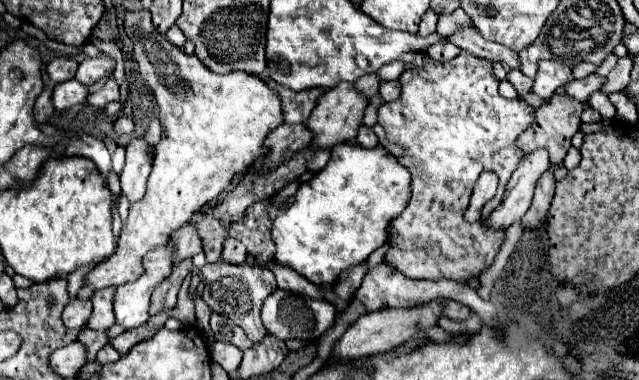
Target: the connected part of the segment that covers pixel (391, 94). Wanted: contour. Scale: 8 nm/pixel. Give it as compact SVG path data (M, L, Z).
M388 80L388 82L382 82L382 90L380 90L380 94L382 94L382 98L386 100L386 102L392 102L392 100L396 100L398 96L400 96L400 82L398 80Z

